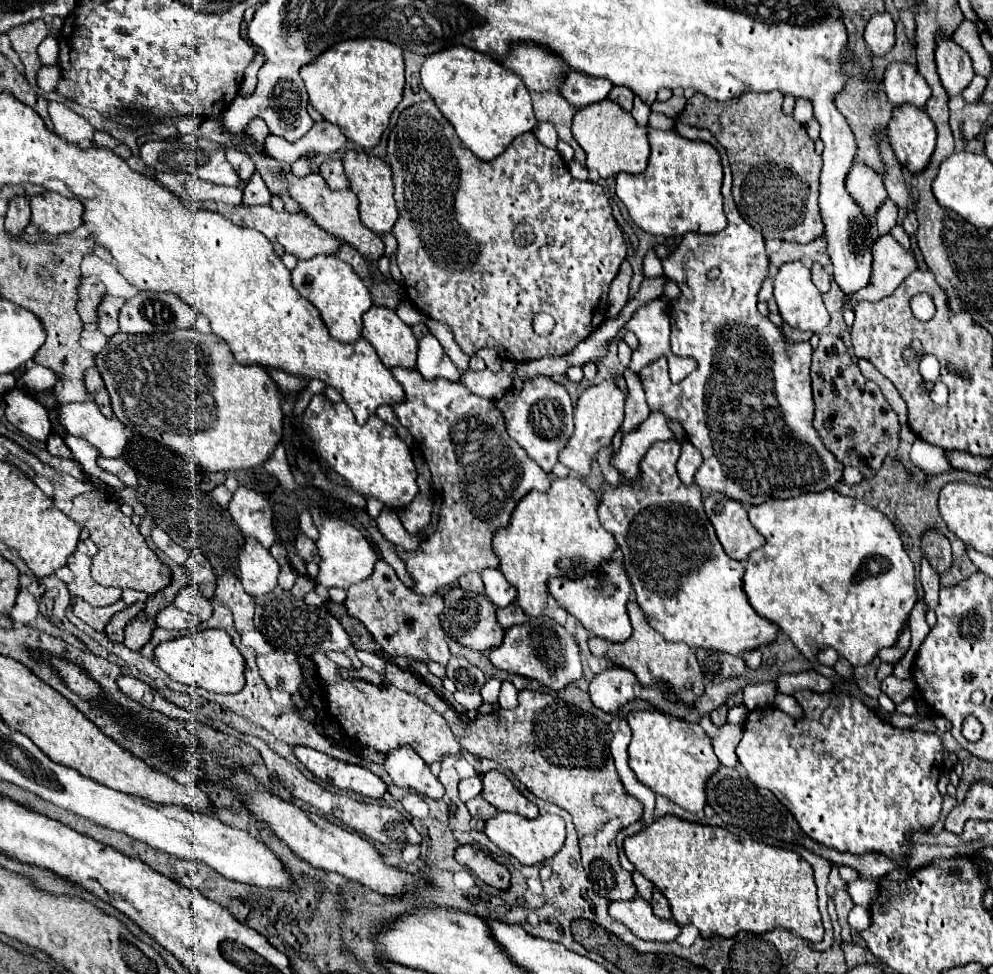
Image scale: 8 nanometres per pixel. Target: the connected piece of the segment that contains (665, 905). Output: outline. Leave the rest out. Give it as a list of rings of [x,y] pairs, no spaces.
[[[654,889],[654,895],[652,895],[650,903],[652,903],[654,913],[656,913],[660,919],[666,919],[666,921],[670,921],[670,919],[672,919],[672,913],[670,913],[670,903],[668,903],[668,899],[666,899],[666,897],[664,897],[658,889]]]

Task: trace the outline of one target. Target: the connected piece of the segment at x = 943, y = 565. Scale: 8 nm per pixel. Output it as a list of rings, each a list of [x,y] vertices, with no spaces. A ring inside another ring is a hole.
[[[936,531],[924,533],[922,553],[924,553],[924,557],[930,561],[932,569],[934,569],[938,575],[948,573],[948,569],[952,567],[950,541],[948,541],[942,533],[936,533]]]

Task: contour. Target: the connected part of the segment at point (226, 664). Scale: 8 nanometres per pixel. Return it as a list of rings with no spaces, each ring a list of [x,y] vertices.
[[[206,629],[206,631],[198,631],[198,633],[188,633],[184,637],[172,639],[172,641],[164,641],[154,649],[154,657],[158,661],[158,667],[172,681],[178,681],[184,685],[194,685],[194,687],[204,687],[206,691],[212,691],[212,693],[238,693],[244,687],[246,661],[242,657],[242,653],[238,651],[238,647],[232,643],[232,637],[222,629]]]

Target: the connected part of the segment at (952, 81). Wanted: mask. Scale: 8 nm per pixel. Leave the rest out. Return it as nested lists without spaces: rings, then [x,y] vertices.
[[[936,35],[936,65],[940,81],[950,95],[962,93],[974,77],[970,55],[950,35]]]

